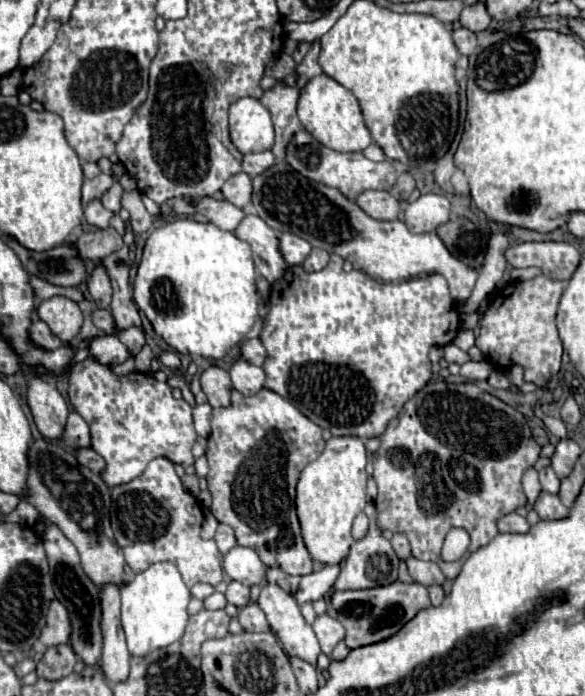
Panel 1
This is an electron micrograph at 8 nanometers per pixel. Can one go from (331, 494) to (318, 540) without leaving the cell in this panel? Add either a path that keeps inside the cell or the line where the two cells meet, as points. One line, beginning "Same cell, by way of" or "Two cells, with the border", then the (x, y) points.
Same cell, by way of (324, 537)

